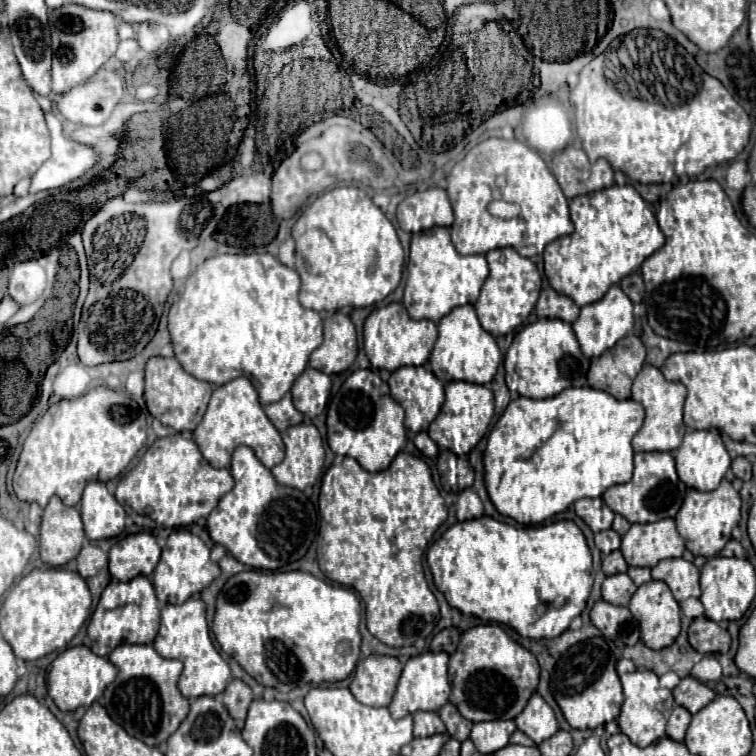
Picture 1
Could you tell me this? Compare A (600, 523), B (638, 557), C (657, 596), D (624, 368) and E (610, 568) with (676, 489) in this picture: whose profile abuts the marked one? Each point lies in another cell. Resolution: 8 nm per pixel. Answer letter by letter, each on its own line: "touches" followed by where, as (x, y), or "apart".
A: touches (607, 505)
B: touches (653, 521)
C: apart
D: apart
E: apart

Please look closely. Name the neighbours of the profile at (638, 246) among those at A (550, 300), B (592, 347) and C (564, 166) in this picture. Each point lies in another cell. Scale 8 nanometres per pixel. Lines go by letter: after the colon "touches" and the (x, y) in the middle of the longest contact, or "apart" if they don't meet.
A: touches (565, 295)
B: touches (601, 297)
C: touches (578, 195)

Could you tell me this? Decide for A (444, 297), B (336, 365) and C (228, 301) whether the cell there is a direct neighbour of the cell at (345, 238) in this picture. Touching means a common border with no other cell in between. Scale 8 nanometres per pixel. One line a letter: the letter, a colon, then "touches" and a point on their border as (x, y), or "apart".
A: touches (404, 268)
B: touches (336, 312)
C: touches (298, 294)

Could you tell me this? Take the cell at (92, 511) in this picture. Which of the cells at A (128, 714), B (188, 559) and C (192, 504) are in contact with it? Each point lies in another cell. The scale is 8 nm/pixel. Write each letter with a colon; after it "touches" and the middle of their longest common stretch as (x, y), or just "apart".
A: apart
B: apart
C: touches (121, 505)

